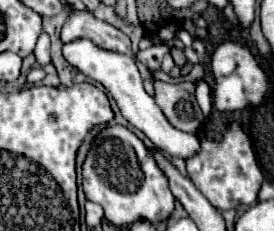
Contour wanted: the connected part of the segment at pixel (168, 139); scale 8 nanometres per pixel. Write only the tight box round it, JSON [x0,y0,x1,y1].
[62,39,200,159]

